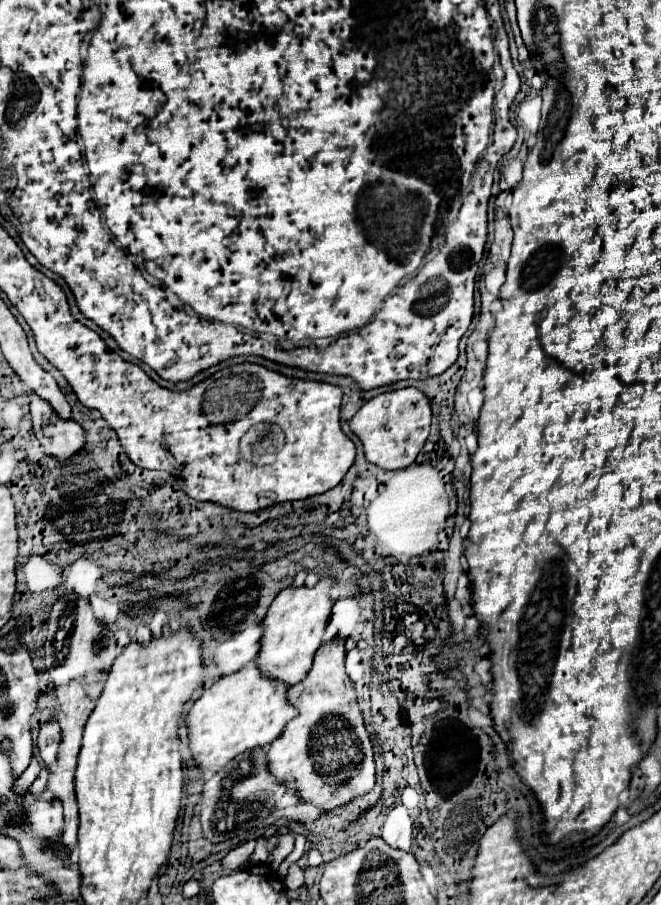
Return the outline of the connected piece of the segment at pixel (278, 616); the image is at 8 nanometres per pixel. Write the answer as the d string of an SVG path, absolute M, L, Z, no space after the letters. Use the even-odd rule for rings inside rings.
M324 577L312 589L288 587L272 601L264 617L264 633L260 639L260 653L256 659L258 669L262 671L264 677L278 679L288 687L296 685L298 681L304 681L306 673L312 667L314 653L320 647L334 605L334 601L328 597L328 591L332 589L334 583L336 581L332 577Z

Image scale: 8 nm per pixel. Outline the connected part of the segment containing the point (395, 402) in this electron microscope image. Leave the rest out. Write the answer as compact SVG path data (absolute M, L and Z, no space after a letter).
M398 389L398 391L388 391L380 393L378 397L370 399L350 421L350 429L358 439L362 441L364 447L364 457L382 467L382 469L404 469L412 465L422 451L428 431L430 431L430 419L432 419L432 409L428 397L414 389Z

